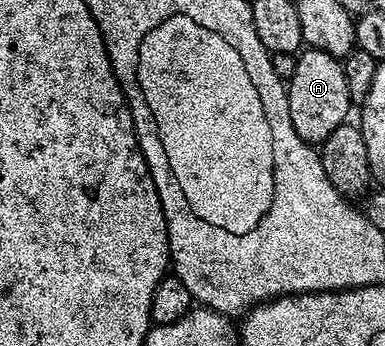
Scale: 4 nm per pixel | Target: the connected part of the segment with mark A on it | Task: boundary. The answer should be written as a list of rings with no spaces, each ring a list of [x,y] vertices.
[[[316,48],[300,51],[297,57],[293,76],[286,81],[289,118],[293,122],[293,130],[297,130],[303,141],[318,146],[348,119],[347,111],[353,108],[349,86],[345,82],[345,70],[340,57],[330,56]]]

